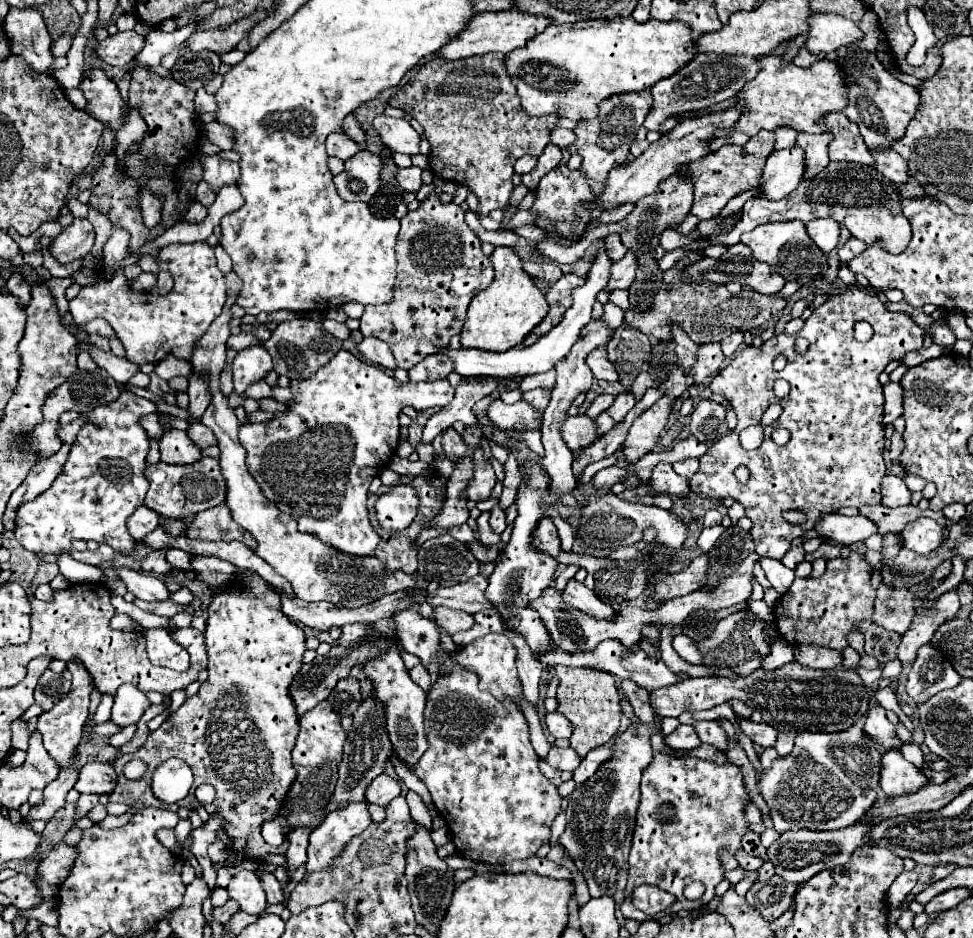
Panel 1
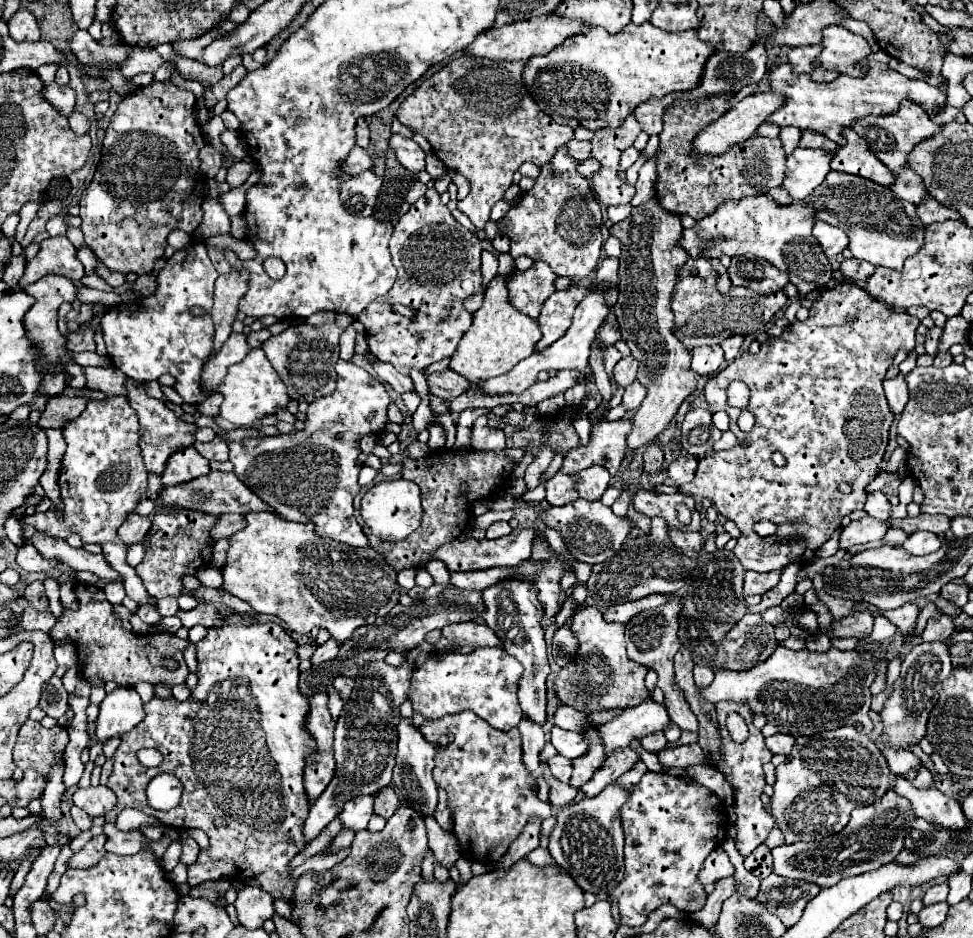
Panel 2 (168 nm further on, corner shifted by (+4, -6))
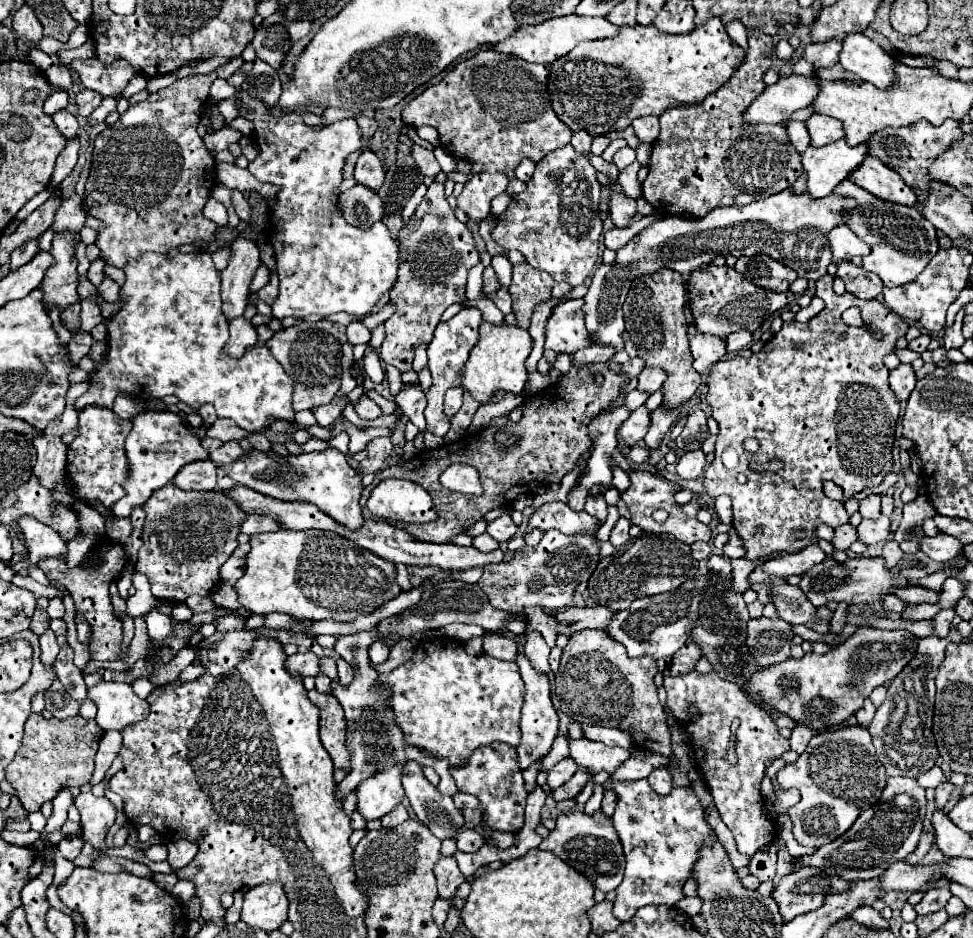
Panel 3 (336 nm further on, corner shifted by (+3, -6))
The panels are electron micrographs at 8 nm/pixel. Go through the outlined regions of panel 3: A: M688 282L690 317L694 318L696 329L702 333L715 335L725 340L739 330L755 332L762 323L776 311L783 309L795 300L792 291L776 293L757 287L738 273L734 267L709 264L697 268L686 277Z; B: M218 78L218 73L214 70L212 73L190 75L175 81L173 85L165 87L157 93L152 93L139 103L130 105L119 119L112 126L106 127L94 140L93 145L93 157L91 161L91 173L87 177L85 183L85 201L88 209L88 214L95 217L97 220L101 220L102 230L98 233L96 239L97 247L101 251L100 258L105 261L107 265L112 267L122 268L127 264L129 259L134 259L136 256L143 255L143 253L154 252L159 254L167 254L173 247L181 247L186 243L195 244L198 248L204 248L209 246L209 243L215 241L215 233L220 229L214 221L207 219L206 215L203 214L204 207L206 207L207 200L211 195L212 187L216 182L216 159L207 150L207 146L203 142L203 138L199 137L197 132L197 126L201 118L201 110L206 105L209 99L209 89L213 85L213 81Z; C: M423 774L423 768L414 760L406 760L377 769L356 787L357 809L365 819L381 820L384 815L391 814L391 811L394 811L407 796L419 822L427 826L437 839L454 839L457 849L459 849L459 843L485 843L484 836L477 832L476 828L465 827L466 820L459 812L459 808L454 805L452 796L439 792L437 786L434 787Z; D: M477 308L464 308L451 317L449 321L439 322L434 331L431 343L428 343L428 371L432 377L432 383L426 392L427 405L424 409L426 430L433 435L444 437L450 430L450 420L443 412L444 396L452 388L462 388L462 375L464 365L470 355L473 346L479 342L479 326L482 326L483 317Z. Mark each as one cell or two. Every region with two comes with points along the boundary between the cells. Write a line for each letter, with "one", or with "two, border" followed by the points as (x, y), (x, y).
A: one
B: one
C: two, border (406, 761), (403, 765), (401, 776), (401, 784), (406, 795)
D: one

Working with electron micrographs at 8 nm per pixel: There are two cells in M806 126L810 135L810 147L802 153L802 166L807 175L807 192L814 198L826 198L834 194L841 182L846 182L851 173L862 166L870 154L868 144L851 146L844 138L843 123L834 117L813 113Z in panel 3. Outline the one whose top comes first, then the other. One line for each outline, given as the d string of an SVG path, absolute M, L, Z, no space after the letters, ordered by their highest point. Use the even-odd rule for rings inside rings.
M820 113L811 114L806 126L810 135L810 146L813 147L824 147L845 135L843 123L840 123L839 119Z
M845 138L824 147L810 146L802 153L802 166L807 175L807 192L814 198L834 194L841 182L862 166L870 154L868 144L851 146Z

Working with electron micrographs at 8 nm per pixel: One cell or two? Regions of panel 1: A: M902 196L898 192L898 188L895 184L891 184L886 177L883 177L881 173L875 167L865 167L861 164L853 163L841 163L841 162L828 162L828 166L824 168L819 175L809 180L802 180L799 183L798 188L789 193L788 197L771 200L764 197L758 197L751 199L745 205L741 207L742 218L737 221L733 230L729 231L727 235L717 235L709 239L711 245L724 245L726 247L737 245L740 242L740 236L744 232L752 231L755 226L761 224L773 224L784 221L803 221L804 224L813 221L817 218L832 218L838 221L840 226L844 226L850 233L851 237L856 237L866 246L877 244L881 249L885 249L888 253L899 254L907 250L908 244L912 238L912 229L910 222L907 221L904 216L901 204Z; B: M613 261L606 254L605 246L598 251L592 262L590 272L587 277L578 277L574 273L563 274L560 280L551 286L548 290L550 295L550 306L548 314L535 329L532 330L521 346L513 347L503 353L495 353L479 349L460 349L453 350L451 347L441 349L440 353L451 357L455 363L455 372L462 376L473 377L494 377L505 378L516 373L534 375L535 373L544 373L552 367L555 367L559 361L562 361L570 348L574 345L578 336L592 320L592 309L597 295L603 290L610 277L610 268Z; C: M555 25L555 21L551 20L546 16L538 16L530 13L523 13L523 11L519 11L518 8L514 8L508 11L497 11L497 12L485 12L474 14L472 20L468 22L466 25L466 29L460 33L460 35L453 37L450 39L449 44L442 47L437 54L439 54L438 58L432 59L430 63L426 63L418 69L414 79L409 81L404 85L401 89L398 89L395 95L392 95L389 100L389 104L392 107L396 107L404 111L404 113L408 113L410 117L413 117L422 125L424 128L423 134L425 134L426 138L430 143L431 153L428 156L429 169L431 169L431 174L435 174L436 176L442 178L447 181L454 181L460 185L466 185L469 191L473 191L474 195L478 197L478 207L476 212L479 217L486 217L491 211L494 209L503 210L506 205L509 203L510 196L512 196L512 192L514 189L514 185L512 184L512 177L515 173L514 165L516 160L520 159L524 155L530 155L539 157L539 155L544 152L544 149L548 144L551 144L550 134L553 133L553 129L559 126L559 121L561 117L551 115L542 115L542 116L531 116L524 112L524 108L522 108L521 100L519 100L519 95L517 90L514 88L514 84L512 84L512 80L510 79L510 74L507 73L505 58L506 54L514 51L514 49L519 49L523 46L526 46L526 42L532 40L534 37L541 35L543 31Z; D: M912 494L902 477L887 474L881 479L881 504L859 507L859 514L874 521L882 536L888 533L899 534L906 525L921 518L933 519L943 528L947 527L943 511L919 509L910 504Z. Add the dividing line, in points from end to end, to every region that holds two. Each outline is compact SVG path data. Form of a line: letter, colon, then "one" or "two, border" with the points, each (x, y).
A: one
B: two, border (585, 279), (571, 292), (570, 306), (558, 323), (537, 341), (521, 346)
C: two, border (505, 54), (493, 51), (456, 59), (445, 59), (439, 56)
D: two, border (880, 504), (890, 507), (909, 504)

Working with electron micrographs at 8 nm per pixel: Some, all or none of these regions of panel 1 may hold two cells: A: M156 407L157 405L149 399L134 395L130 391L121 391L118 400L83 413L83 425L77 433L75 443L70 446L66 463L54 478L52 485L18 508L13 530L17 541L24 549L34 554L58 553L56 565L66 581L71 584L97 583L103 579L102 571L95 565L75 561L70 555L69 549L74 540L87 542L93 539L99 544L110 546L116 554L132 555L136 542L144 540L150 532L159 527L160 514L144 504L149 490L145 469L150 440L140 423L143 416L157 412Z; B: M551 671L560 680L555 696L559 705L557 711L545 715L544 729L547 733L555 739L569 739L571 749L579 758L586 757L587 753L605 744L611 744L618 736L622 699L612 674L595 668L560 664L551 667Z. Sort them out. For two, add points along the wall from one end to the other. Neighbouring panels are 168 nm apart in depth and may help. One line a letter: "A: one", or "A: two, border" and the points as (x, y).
A: two, border (143, 504), (125, 521), (127, 531), (136, 541)
B: two, border (557, 709), (572, 725), (573, 730), (569, 738)

